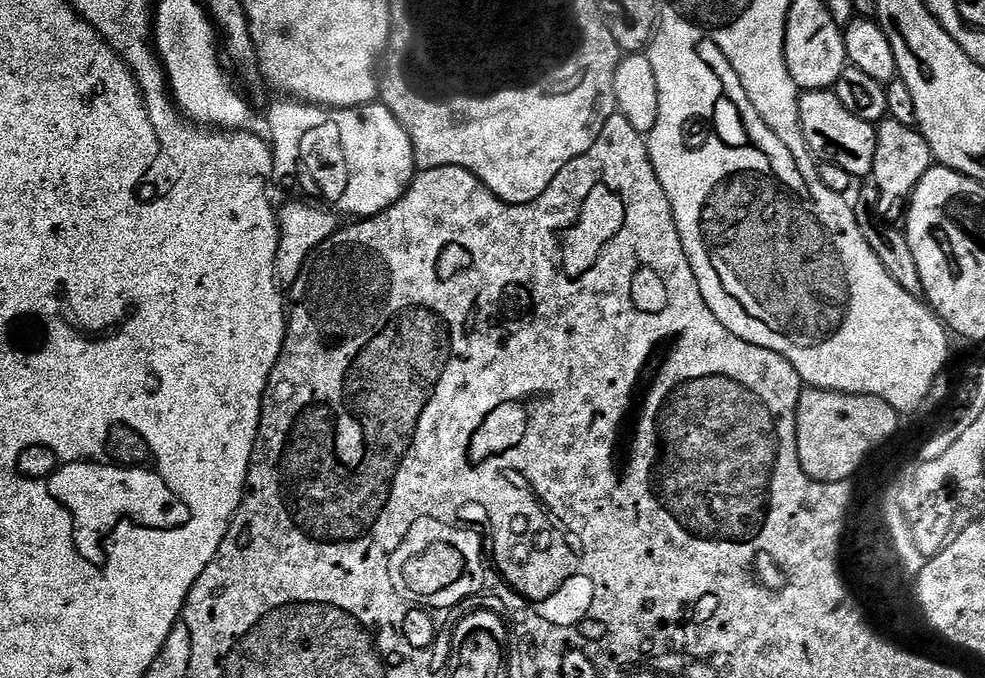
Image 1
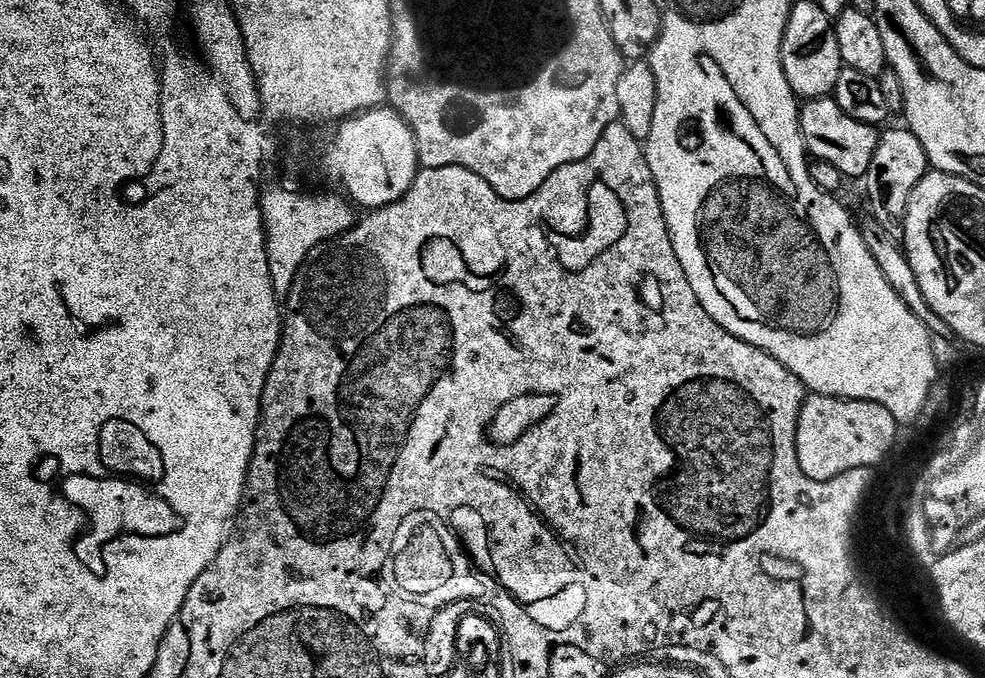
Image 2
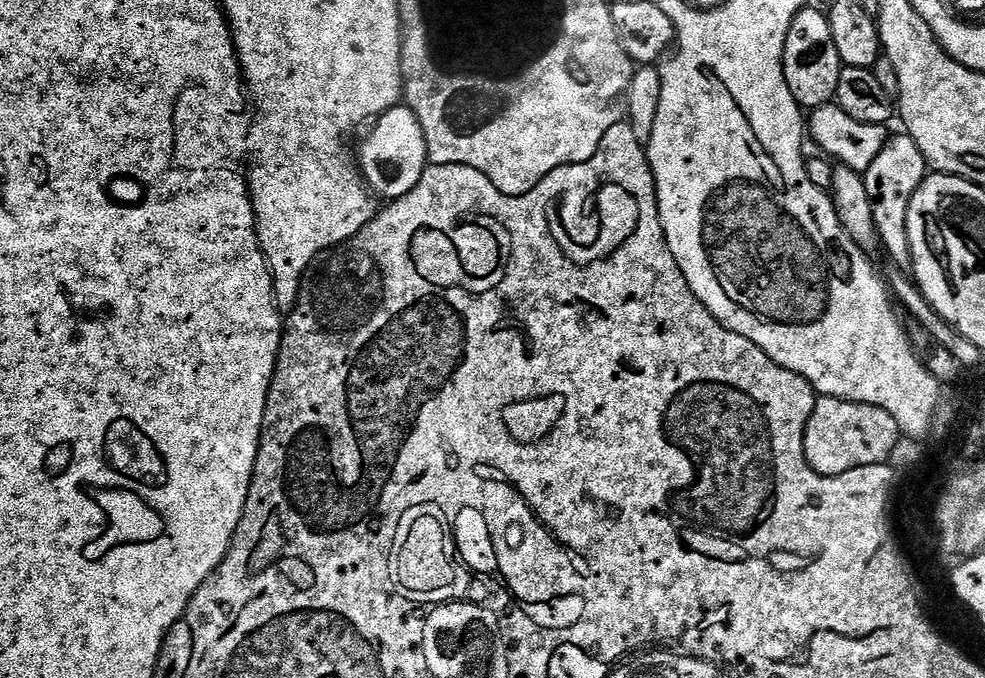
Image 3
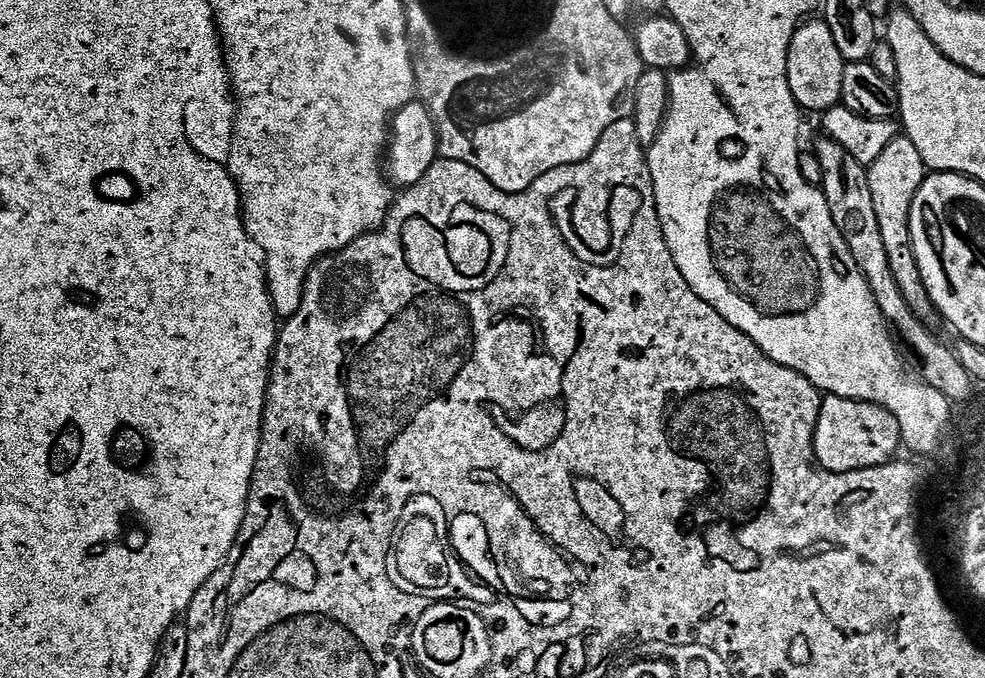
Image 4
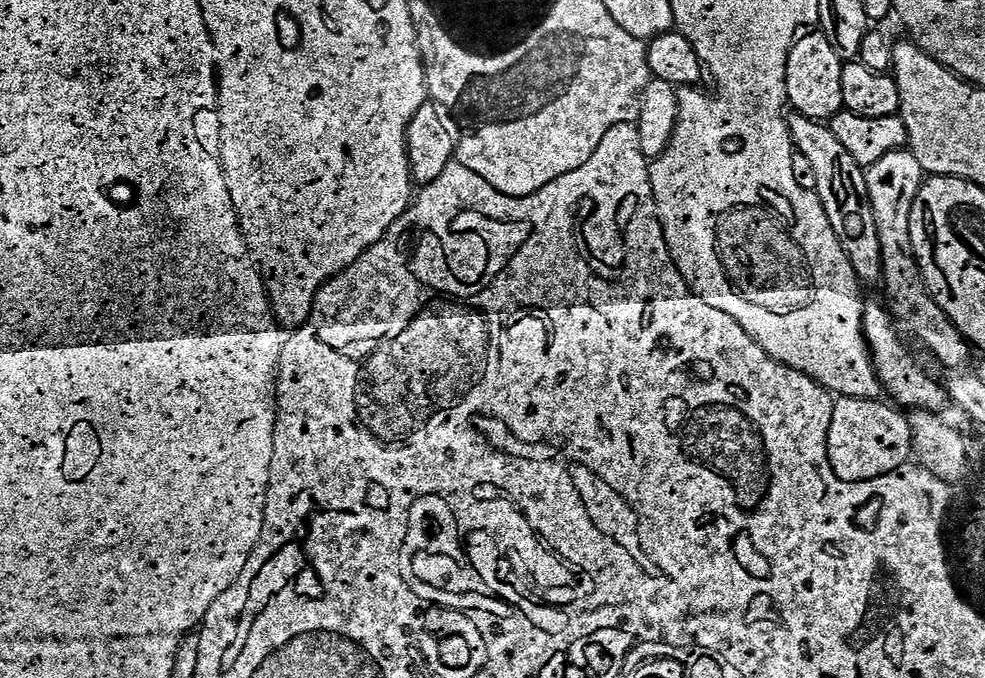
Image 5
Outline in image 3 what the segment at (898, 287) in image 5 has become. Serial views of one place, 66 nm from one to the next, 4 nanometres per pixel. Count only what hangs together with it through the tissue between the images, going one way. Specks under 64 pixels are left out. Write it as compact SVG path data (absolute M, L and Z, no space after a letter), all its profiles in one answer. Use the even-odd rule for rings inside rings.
M901 134L893 135L878 154L878 158L874 158L874 162L870 162L870 166L862 173L874 210L874 222L880 232L881 245L886 252L888 250L895 267L905 270L912 267L906 218L910 210L910 198L914 198L918 186L929 172L928 161L924 159L922 150L918 150L911 136Z

